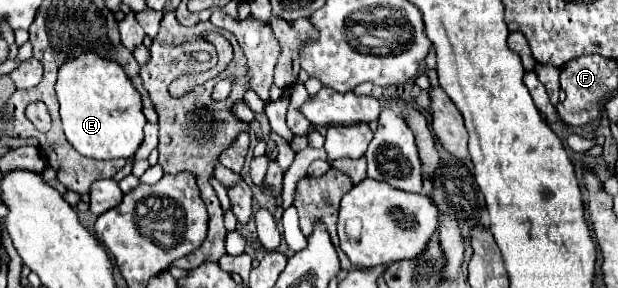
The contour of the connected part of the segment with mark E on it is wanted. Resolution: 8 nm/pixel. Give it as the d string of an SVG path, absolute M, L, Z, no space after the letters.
M82 52L76 58L68 58L58 68L54 88L64 134L74 150L98 160L134 156L144 138L142 128L146 126L146 116L142 112L140 92L136 92L132 80L118 62L102 58L96 52Z

